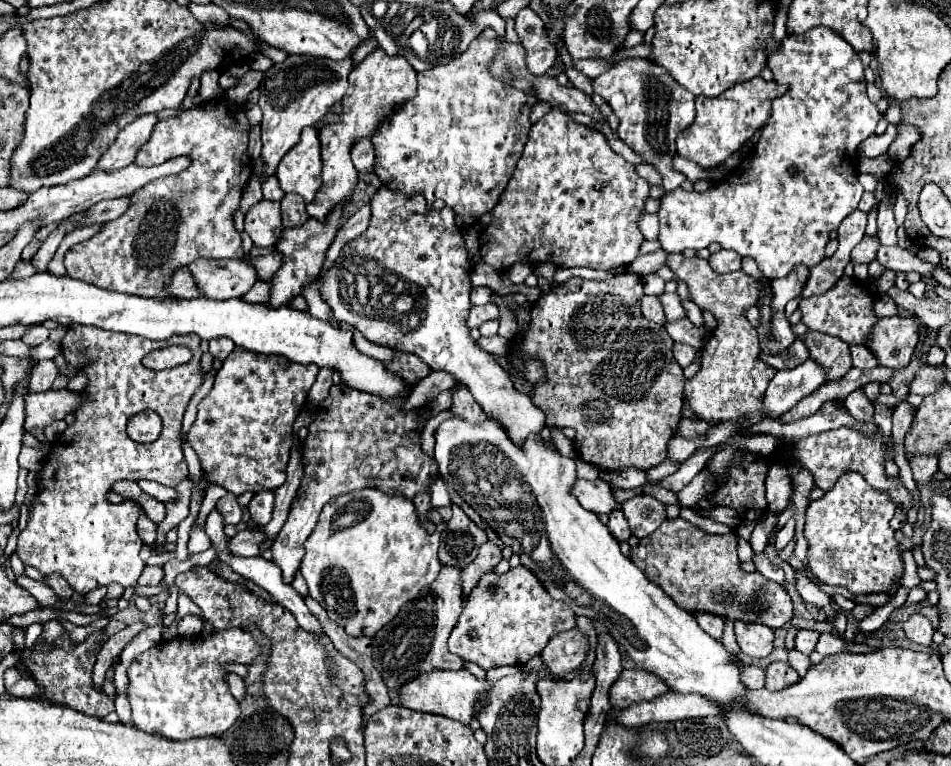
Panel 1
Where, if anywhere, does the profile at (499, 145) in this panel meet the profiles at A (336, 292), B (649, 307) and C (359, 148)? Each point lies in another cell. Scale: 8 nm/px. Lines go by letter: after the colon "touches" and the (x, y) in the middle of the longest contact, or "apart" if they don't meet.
A: touches (426, 202)
B: apart
C: touches (374, 153)

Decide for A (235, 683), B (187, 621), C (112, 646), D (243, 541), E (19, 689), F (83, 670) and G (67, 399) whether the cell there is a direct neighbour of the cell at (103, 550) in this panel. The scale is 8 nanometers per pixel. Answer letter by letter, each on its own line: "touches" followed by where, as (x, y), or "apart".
A: apart
B: apart
C: apart
D: apart
E: apart
F: apart
G: touches (84, 402)

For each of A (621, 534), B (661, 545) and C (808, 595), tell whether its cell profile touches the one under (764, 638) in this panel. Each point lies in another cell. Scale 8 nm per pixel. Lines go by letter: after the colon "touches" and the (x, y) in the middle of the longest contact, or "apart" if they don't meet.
A: apart
B: touches (756, 622)
C: apart

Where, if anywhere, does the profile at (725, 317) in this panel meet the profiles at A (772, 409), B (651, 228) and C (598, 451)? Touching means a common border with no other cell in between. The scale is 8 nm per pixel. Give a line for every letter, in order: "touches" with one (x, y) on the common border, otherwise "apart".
A: touches (765, 393)
B: apart
C: touches (683, 391)

